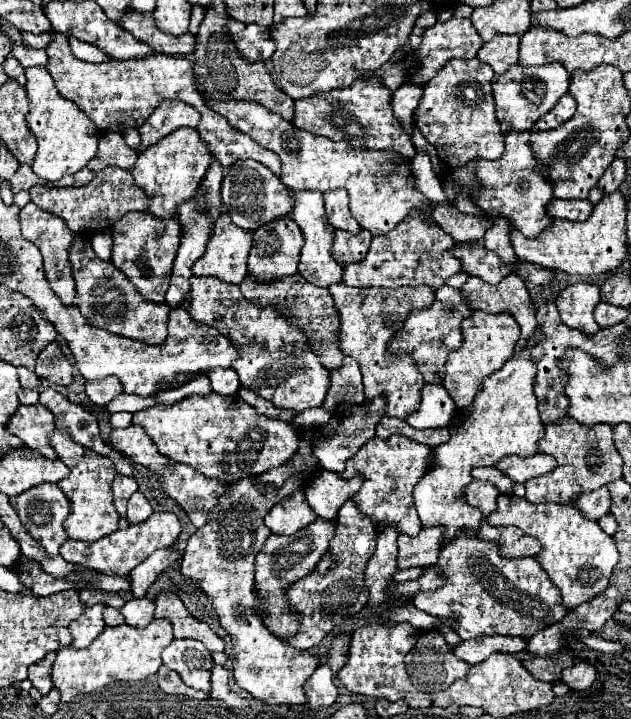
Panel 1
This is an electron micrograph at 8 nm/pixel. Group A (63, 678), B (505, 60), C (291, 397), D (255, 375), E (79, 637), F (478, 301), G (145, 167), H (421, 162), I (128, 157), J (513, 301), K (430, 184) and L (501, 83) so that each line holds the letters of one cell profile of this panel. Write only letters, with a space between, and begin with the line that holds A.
A
B
C D
E
F J
G
H K
I
L

